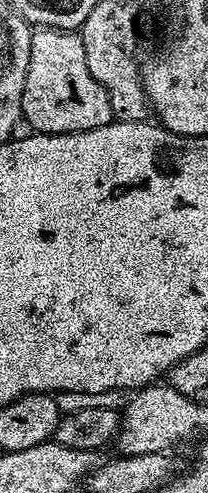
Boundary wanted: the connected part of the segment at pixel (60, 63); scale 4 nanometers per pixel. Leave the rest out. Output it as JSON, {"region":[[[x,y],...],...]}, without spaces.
{"region":[[[42,27],[32,32],[30,41],[30,65],[26,69],[26,85],[22,89],[22,116],[33,125],[36,133],[61,135],[98,129],[113,122],[114,112],[110,97],[90,73],[86,65],[86,49],[82,49],[82,37],[76,31],[59,31],[57,27]]]}

